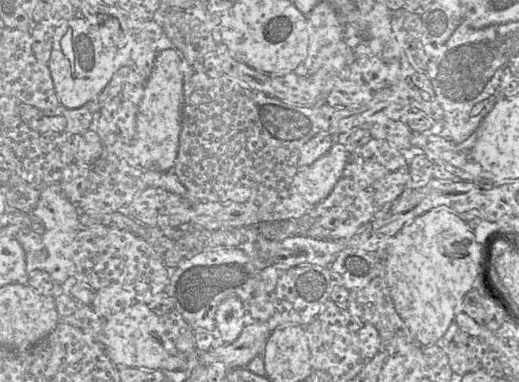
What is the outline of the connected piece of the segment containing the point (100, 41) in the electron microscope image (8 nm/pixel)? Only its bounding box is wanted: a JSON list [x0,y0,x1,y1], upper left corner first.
[47,16,117,109]

